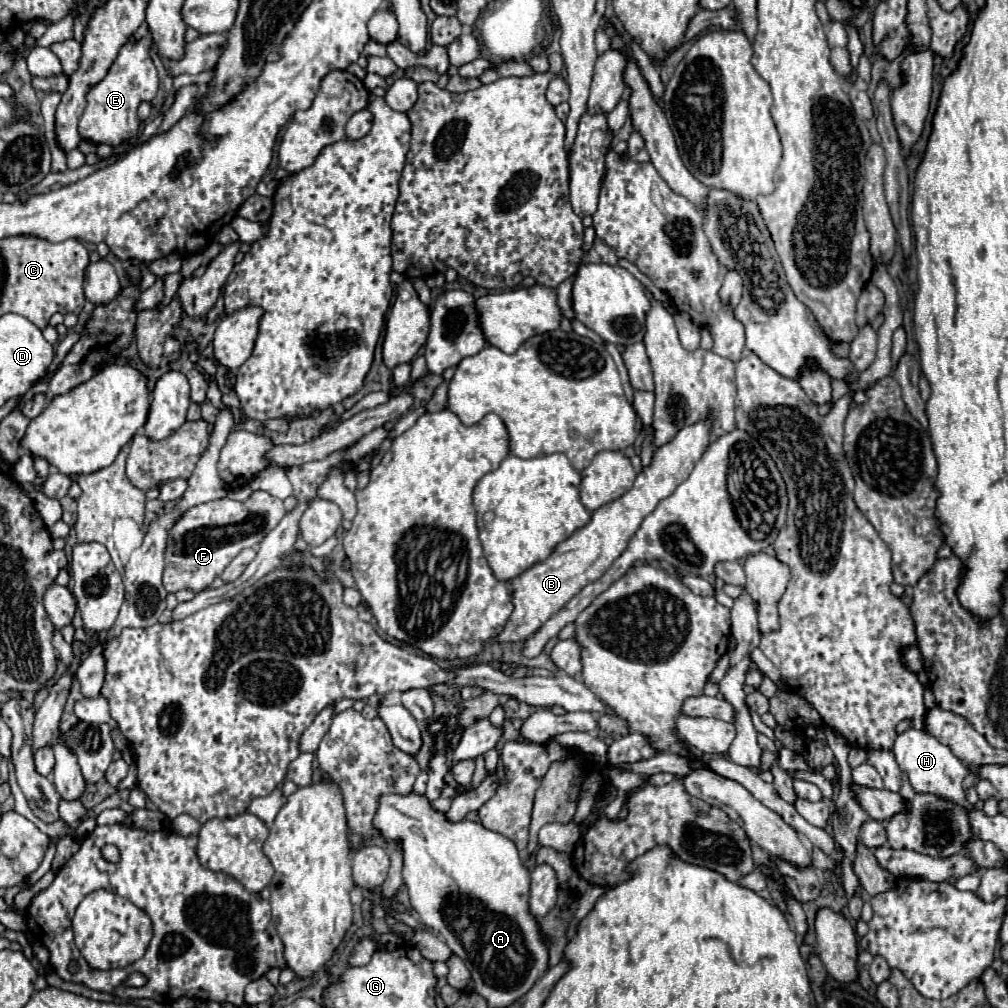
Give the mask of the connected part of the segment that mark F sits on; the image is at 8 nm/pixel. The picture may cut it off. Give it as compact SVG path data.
M253 491L245 501L217 499L187 509L169 529L163 587L169 593L177 593L181 589L207 589L241 549L259 545L259 541L283 519L283 515L283 501L269 495L267 491Z

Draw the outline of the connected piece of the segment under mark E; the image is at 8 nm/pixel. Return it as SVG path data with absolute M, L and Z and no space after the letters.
M129 37L129 41L119 49L115 61L111 63L103 81L87 91L87 107L79 121L79 135L91 143L109 143L113 147L121 145L139 133L137 107L145 99L153 99L159 89L157 69L149 55L153 41L151 37L141 37L139 41Z

